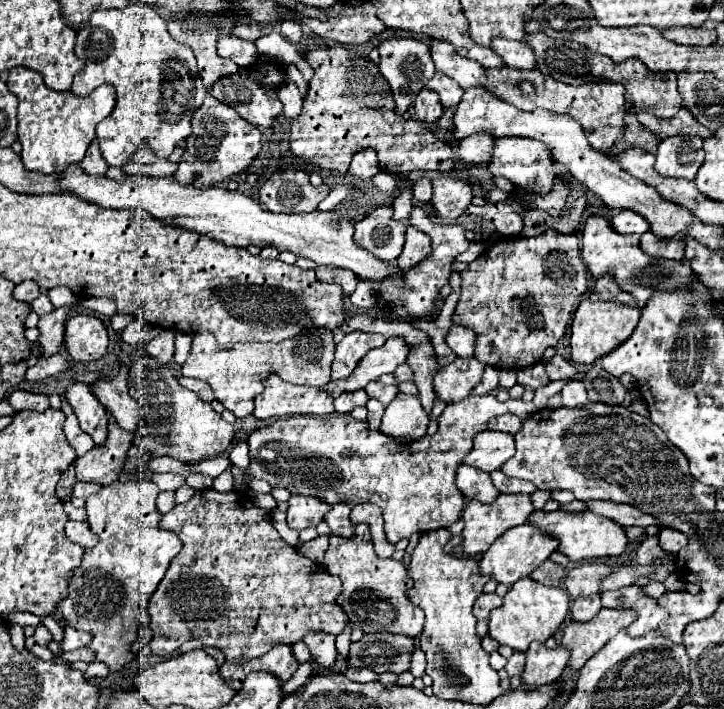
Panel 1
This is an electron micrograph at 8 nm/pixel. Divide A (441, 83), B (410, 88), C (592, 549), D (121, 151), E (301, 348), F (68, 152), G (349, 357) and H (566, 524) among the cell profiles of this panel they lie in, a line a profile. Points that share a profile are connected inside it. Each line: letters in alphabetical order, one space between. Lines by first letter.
A
B
C H
D
E
F
G

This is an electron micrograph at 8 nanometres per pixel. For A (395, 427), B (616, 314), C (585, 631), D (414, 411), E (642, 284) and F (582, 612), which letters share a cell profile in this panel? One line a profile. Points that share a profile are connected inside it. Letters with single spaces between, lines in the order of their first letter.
A D
B
C
E
F

